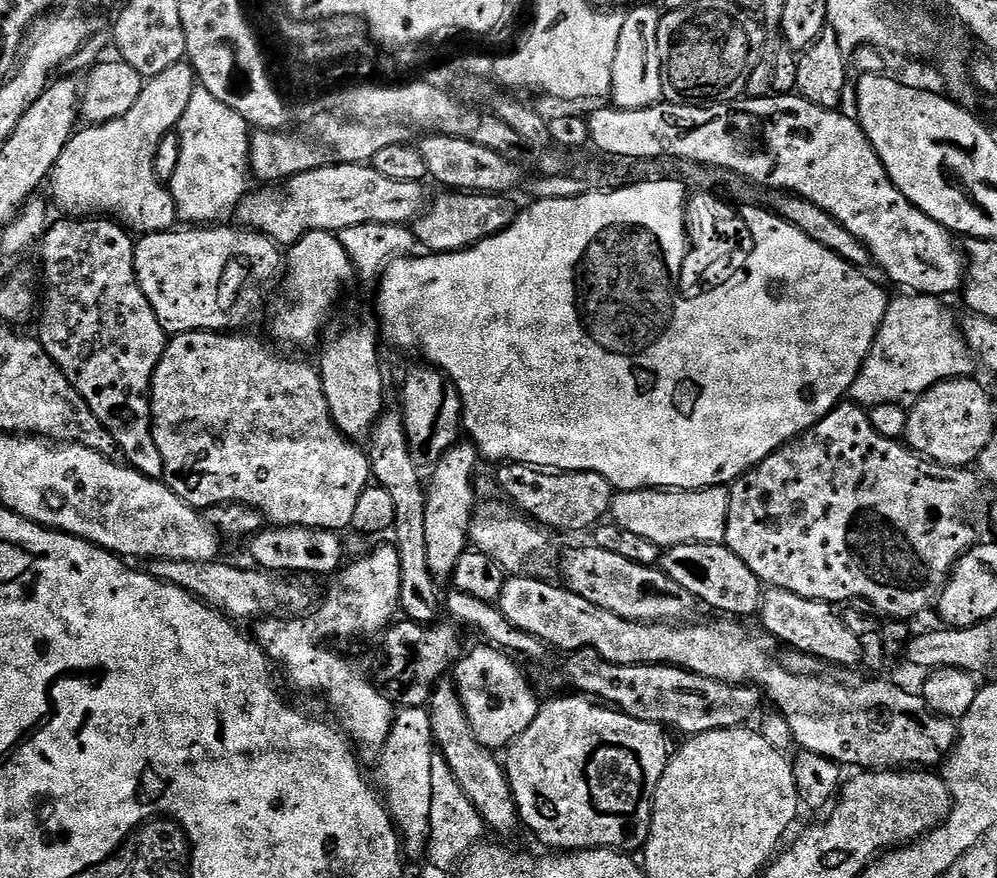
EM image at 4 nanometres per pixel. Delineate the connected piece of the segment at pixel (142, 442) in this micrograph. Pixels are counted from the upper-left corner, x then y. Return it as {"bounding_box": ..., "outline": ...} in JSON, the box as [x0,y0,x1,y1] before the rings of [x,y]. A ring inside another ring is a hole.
{"bounding_box":[38,218,170,480],"outline":[[[107,218],[60,219],[64,220],[56,221],[55,219],[49,225],[48,231],[44,233],[40,242],[44,266],[44,309],[40,312],[40,333],[38,333],[40,345],[44,347],[46,354],[50,354],[50,358],[54,358],[54,362],[62,370],[62,374],[66,374],[66,378],[74,386],[74,390],[78,390],[78,394],[82,394],[82,398],[86,398],[86,402],[92,413],[98,418],[98,422],[102,422],[102,426],[106,426],[106,430],[110,430],[119,455],[125,456],[123,459],[126,461],[127,467],[141,472],[146,478],[159,480],[164,474],[164,463],[162,462],[162,454],[158,454],[158,442],[154,442],[154,434],[152,433],[150,393],[152,391],[152,375],[166,350],[170,336],[169,333],[162,330],[150,302],[146,302],[146,294],[142,294],[142,286],[138,286],[136,267],[134,266],[135,241],[123,225]]]}

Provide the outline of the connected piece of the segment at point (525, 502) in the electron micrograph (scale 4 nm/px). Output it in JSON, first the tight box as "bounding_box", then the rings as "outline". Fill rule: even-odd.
{"bounding_box":[496,462,613,533],"outline":[[[507,462],[501,463],[497,468],[500,468],[496,472],[497,486],[521,508],[519,511],[525,517],[531,518],[545,529],[587,533],[611,513],[613,486],[597,472],[554,472],[533,468],[530,464]]]}

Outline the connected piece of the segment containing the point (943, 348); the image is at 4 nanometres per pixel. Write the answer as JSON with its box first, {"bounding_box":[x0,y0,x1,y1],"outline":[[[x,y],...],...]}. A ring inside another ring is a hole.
{"bounding_box":[851,294,978,409],"outline":[[[900,294],[886,310],[886,318],[876,332],[870,354],[852,384],[851,399],[865,409],[883,403],[915,402],[944,380],[962,380],[978,368],[958,320],[952,317],[943,299],[919,294]]]}

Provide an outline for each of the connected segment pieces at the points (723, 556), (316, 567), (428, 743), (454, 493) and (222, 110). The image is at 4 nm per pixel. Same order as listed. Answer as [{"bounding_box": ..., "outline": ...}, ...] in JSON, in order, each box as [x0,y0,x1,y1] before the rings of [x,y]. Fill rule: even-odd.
[{"bounding_box":[659,544,762,618],"outline":[[[683,544],[667,549],[661,555],[659,567],[682,590],[690,590],[690,594],[701,605],[708,608],[717,608],[717,613],[728,618],[744,618],[740,616],[755,617],[760,610],[760,597],[762,585],[759,578],[730,550],[727,544]]]},{"bounding_box":[247,524,345,577],"outline":[[[301,524],[285,528],[265,526],[251,537],[247,544],[248,552],[252,555],[251,563],[263,571],[273,574],[303,574],[305,577],[328,575],[331,577],[339,573],[345,563],[344,542],[341,538],[340,532],[331,532],[325,528],[311,528]]]},{"bounding_box":[378,707,436,859],"outline":[[[427,707],[401,709],[393,719],[390,734],[378,758],[382,772],[382,792],[393,823],[406,841],[409,859],[425,855],[429,838],[430,807],[432,803],[431,769],[436,753],[433,727]]]},{"bounding_box":[426,442,482,581],"outline":[[[457,442],[431,469],[426,480],[426,562],[430,566],[430,574],[437,581],[451,581],[454,568],[458,566],[458,558],[469,551],[468,531],[472,525],[472,517],[477,511],[476,488],[472,485],[472,475],[476,472],[476,463],[482,457],[471,442]]]},{"bounding_box":[170,86,252,226],"outline":[[[197,86],[178,125],[180,149],[178,170],[170,181],[170,191],[176,203],[176,215],[192,226],[208,226],[229,215],[230,208],[220,204],[228,196],[228,184],[249,179],[252,141],[250,126],[226,102],[218,102],[210,90]],[[205,200],[208,204],[200,204]]]}]

